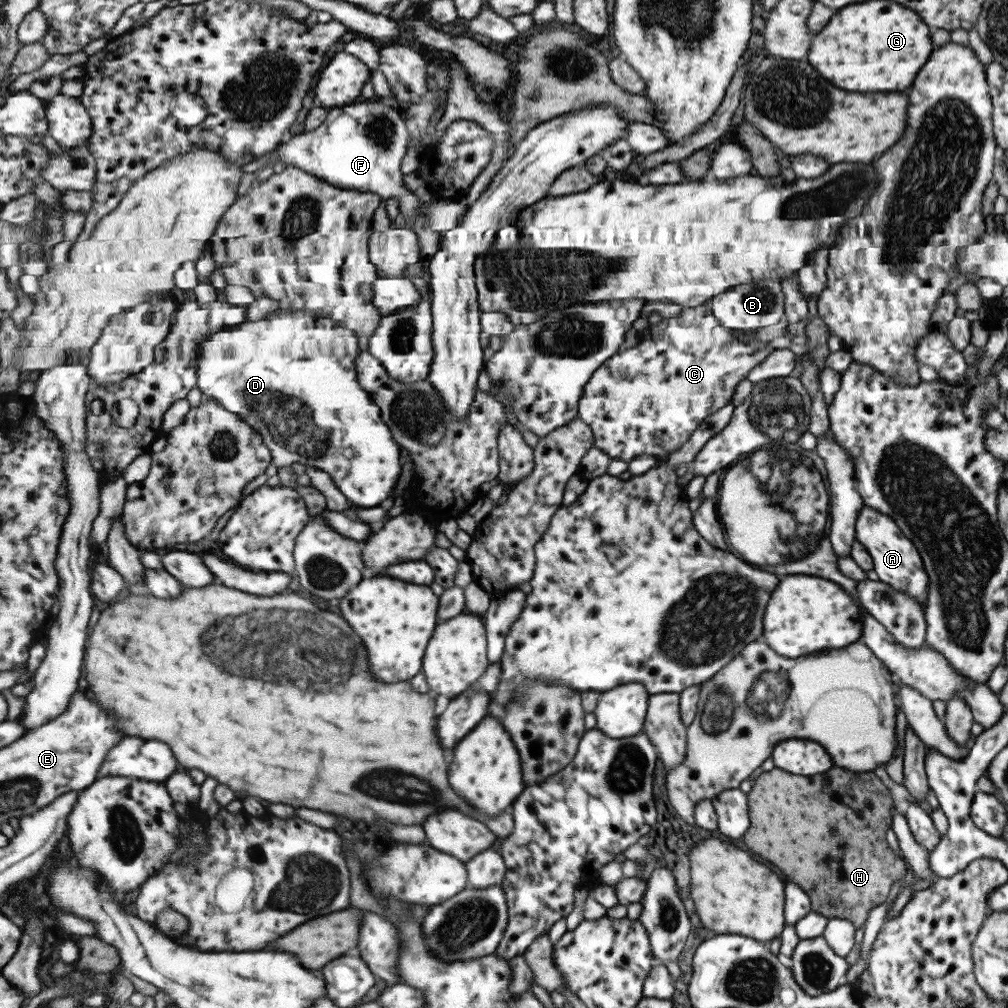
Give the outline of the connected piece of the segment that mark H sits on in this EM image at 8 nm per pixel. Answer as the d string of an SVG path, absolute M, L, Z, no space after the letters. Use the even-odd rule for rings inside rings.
M833 766L815 776L795 776L773 768L763 771L746 794L751 826L743 842L751 852L773 862L791 882L801 887L810 900L811 911L827 918L848 920L857 929L863 926L867 912L885 900L893 882L907 870L901 855L896 857L885 842L885 830L892 823L891 799L890 792L872 771L851 772Z

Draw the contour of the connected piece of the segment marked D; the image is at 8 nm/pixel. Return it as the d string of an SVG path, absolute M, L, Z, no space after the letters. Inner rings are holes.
M278 310L268 318L257 321L245 321L235 326L226 326L225 330L217 331L208 336L201 343L200 363L198 364L198 389L207 397L214 398L221 406L227 410L238 414L243 420L248 421L256 431L262 434L266 445L270 447L274 464L278 468L291 466L298 462L304 466L314 466L323 472L328 472L333 482L341 489L341 492L351 500L351 503L358 507L375 508L383 506L385 500L393 500L391 494L399 482L399 476L403 472L401 464L401 446L395 442L394 434L390 426L383 420L382 408L375 402L374 396L359 384L357 380L359 349L358 334L338 323L335 319L325 318L316 312L306 310Z

